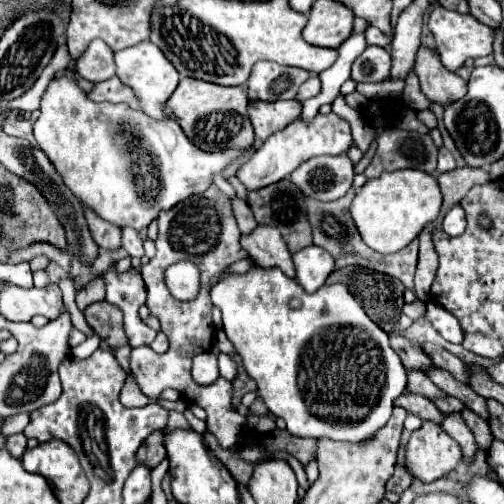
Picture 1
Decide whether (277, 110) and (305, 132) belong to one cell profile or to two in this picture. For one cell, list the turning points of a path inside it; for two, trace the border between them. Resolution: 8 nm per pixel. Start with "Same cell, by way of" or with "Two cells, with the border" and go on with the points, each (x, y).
Two cells, with the border (259, 143), (264, 142), (270, 135), (274, 135), (274, 133), (281, 131), (290, 123), (301, 118)

